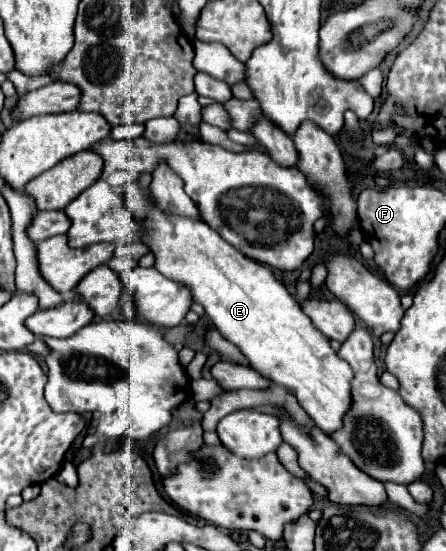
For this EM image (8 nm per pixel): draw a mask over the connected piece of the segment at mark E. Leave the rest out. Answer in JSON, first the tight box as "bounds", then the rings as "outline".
{"bounds":[126,182,354,436],"outline":[[[136,182],[126,184],[126,206],[134,214],[134,218],[140,220],[144,226],[144,234],[140,240],[154,252],[156,256],[154,268],[168,280],[176,280],[176,284],[190,288],[194,300],[204,306],[206,316],[216,324],[220,334],[226,340],[230,340],[232,344],[236,344],[242,350],[242,354],[250,360],[252,368],[258,368],[262,376],[270,376],[274,384],[288,388],[296,396],[304,412],[314,420],[314,424],[324,434],[330,436],[338,428],[342,428],[342,420],[352,404],[350,382],[354,378],[354,372],[346,364],[346,360],[342,360],[332,350],[330,340],[312,324],[312,320],[302,312],[300,304],[274,278],[272,270],[266,264],[260,264],[240,254],[218,232],[214,232],[206,222],[164,214],[150,200],[152,198],[144,194]]]}

